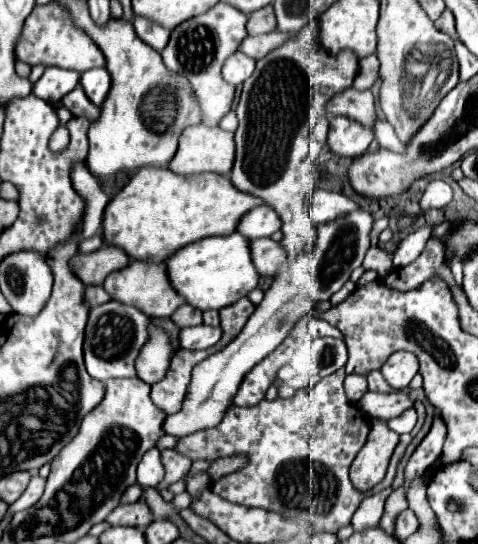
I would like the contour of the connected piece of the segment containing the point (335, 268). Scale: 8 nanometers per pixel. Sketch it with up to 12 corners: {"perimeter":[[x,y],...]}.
{"perimeter":[[372,216],[316,224],[244,330],[192,372],[164,420],[186,436],[220,422],[240,380],[338,292],[370,246]]}

